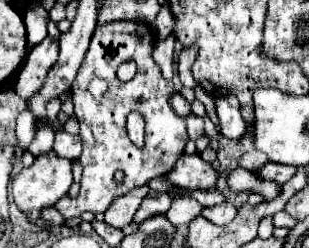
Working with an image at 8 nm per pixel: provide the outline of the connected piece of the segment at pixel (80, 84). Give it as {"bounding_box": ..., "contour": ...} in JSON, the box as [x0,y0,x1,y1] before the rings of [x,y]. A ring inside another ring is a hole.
{"bounding_box":[55,20,189,220],"contour":[[[117,20],[97,26],[87,56],[77,72],[77,78],[71,86],[71,100],[75,106],[75,118],[81,126],[83,154],[81,154],[81,190],[75,198],[63,196],[55,208],[65,216],[65,220],[77,218],[83,212],[103,214],[115,198],[131,192],[137,186],[147,184],[157,176],[165,176],[173,162],[183,154],[183,148],[189,140],[185,118],[177,116],[169,104],[171,94],[175,92],[173,82],[165,80],[161,68],[153,60],[153,30],[131,20]],[[125,60],[135,60],[137,72],[133,80],[121,82],[117,78],[117,68]],[[137,110],[145,118],[145,146],[137,148],[125,128],[125,118],[129,112]],[[115,172],[123,172],[123,180],[115,180]]]}

